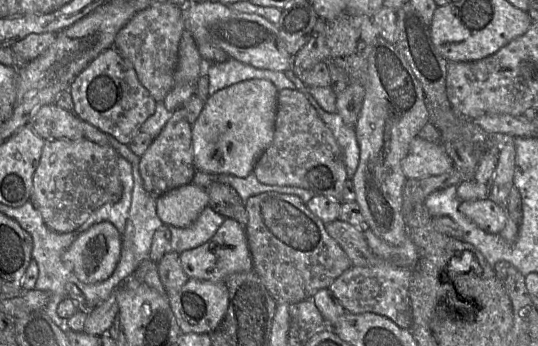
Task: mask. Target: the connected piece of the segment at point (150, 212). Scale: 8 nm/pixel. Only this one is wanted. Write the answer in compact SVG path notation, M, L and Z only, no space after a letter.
M108 136L108 145L113 147L119 156L125 158L131 164L133 173L133 190L126 228L122 235L121 256L115 271L107 280L100 283L84 284L78 281L77 287L85 296L90 308L94 308L107 300L111 293L124 283L126 279L132 276L144 260L149 258L154 233L163 225L156 210L157 198L149 194L144 188L143 180L139 171L140 157L134 154L128 145L120 143L113 136Z

